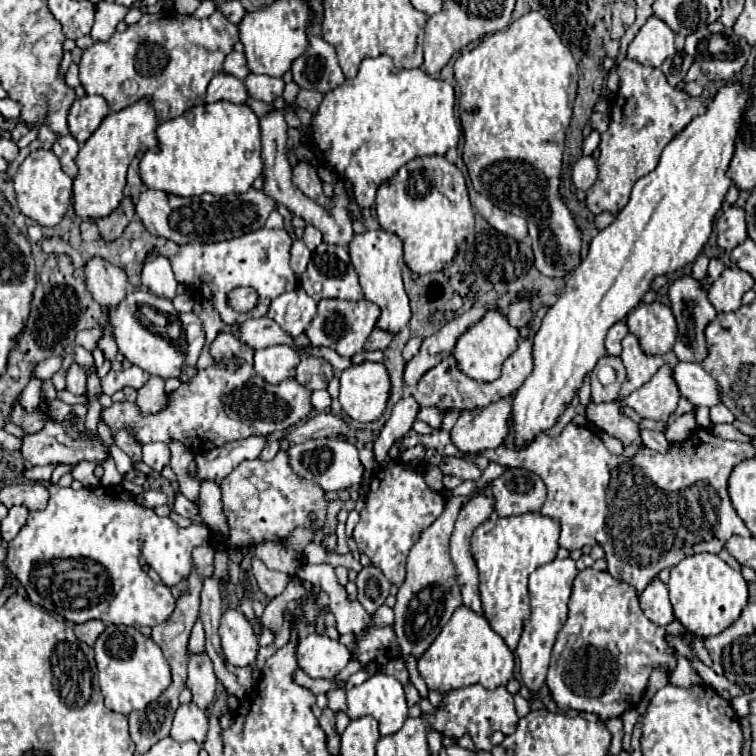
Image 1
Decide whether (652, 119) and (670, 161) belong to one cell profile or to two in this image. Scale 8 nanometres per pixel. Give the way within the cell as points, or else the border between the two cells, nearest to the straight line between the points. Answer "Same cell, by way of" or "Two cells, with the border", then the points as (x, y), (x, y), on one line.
Two cells, with the border (630, 198), (631, 190), (636, 181), (656, 169), (666, 145), (674, 137), (677, 137), (696, 117), (705, 115), (707, 108)

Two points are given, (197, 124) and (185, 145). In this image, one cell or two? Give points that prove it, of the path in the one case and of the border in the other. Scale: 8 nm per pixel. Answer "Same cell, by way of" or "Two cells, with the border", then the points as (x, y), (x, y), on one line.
Same cell, by way of (202, 135)

